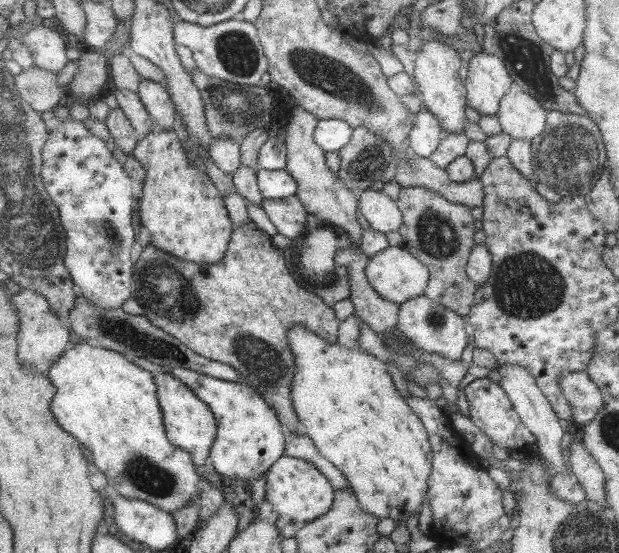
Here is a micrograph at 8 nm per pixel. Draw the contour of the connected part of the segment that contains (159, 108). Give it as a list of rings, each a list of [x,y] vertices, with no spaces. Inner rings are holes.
[[[155,78],[143,79],[138,94],[159,130],[178,129],[174,124],[177,108],[167,88],[157,83]]]

